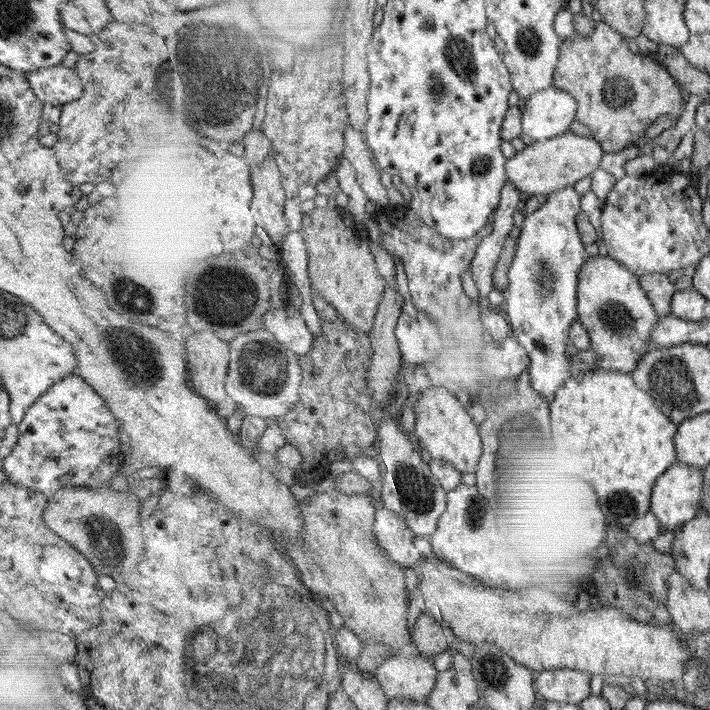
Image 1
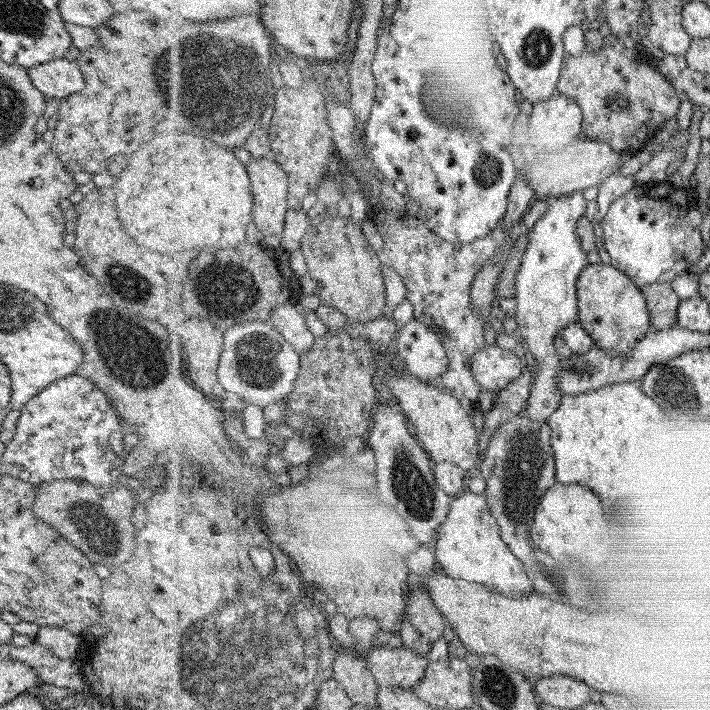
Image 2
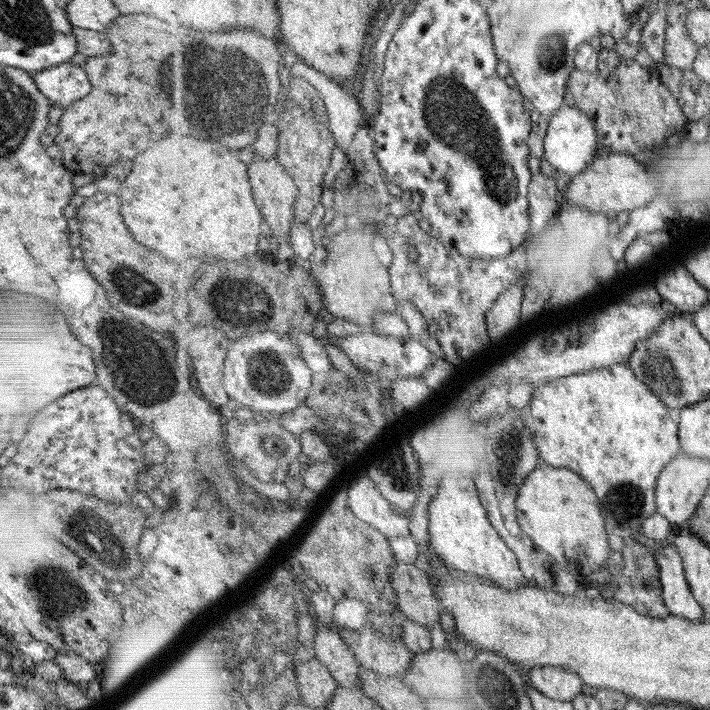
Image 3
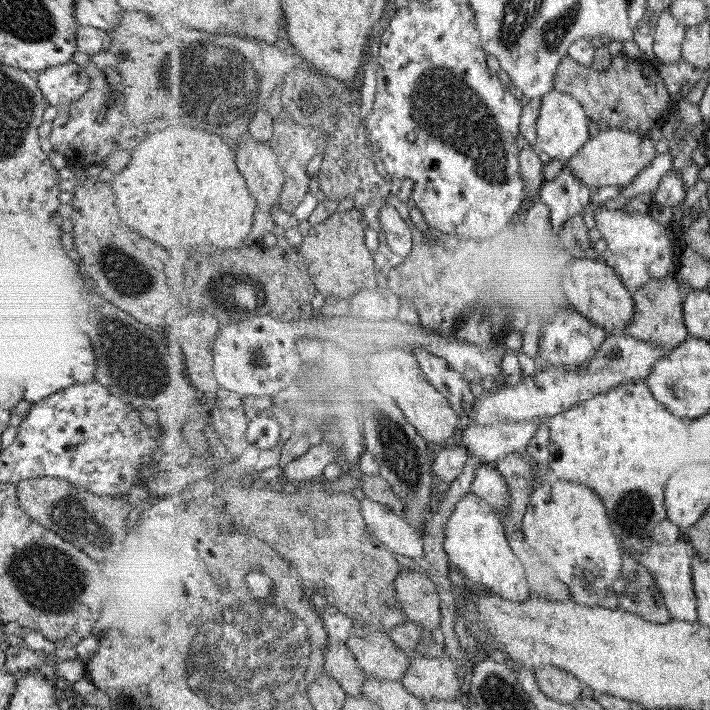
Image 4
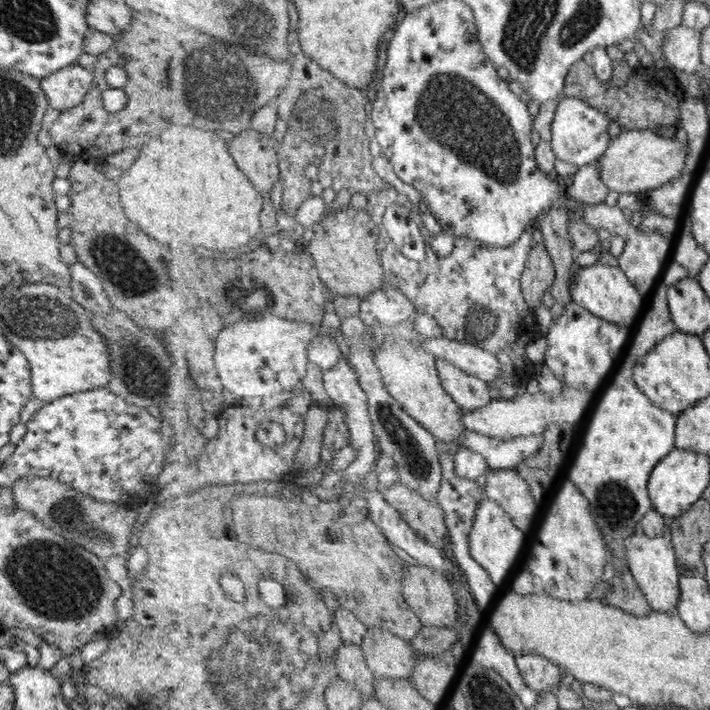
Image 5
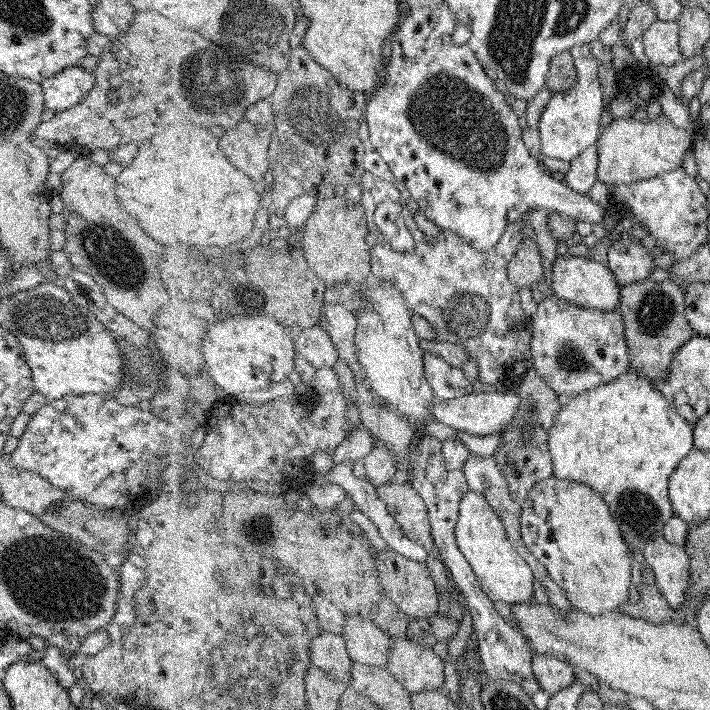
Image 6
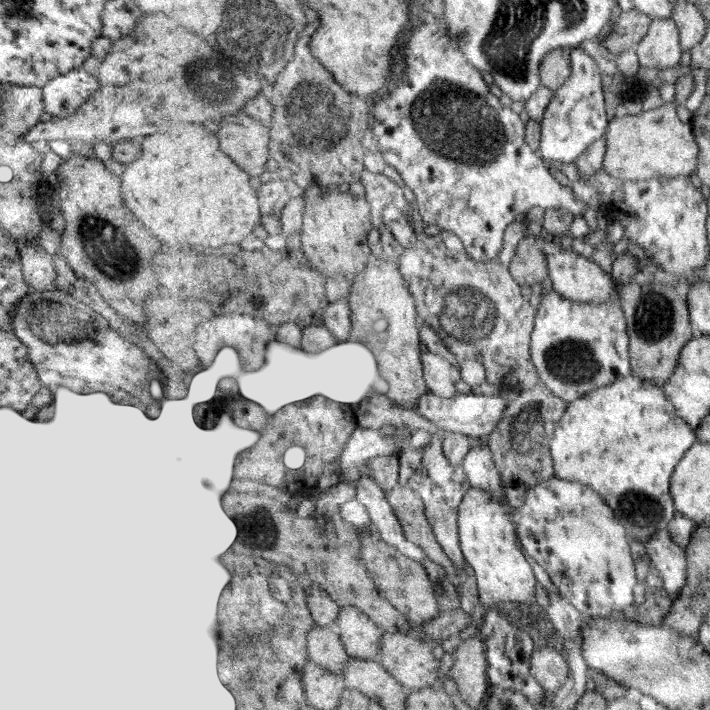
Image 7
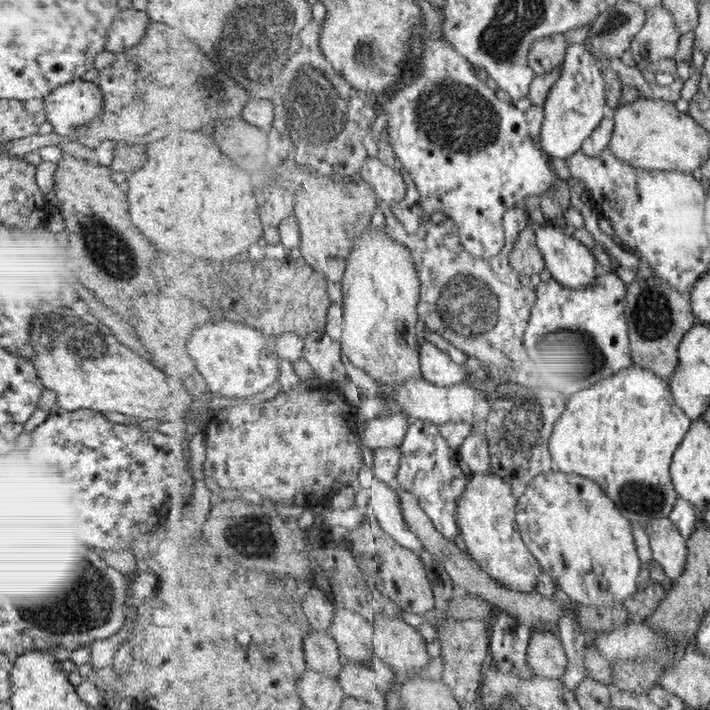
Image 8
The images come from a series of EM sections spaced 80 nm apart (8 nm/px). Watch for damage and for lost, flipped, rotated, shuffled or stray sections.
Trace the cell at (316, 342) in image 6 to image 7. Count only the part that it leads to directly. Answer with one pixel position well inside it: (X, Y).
(319, 343)

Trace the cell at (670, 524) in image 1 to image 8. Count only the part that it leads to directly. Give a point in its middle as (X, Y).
(702, 471)

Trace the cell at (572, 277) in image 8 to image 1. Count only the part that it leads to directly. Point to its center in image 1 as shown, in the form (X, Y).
(611, 301)

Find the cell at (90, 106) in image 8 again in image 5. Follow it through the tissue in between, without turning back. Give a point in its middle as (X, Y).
(65, 89)

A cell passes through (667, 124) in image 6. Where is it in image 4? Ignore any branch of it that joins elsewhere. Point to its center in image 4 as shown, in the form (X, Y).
(615, 158)

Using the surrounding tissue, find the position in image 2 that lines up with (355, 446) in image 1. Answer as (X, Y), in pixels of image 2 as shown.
(351, 437)

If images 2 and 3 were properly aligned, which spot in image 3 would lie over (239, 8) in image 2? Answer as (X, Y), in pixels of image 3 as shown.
(243, 13)

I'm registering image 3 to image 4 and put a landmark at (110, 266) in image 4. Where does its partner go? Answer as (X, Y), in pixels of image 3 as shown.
(116, 274)

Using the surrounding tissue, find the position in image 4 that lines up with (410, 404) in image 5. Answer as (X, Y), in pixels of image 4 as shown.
(396, 398)

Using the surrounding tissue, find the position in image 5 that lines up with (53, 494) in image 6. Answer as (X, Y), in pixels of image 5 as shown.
(58, 496)

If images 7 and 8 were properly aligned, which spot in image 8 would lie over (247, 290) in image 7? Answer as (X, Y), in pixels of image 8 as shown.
(248, 299)

